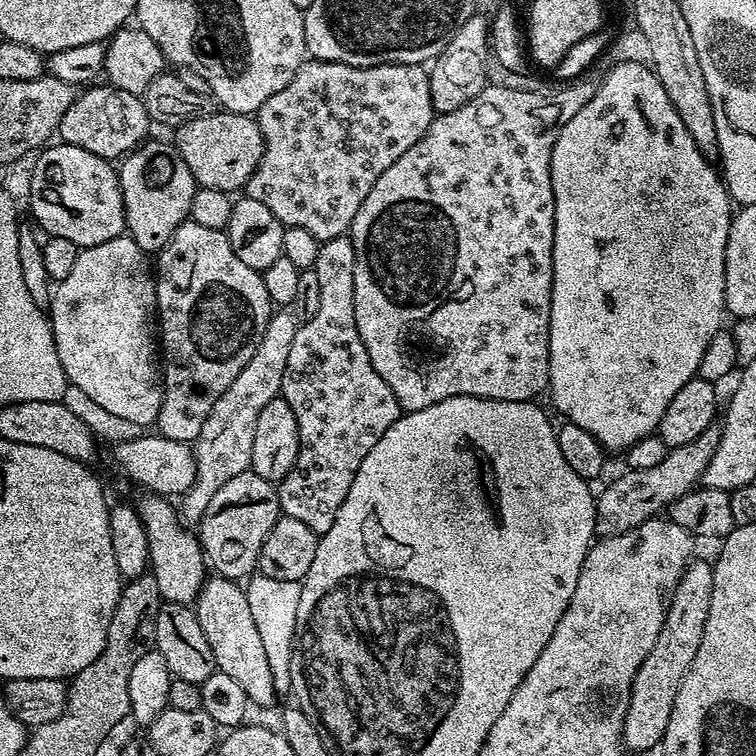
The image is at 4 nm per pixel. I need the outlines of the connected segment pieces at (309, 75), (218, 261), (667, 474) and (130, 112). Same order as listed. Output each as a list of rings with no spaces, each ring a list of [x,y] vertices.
[[[305,59],[294,78],[290,78],[290,82],[282,90],[278,90],[278,94],[262,102],[262,106],[254,113],[256,126],[260,129],[262,151],[256,169],[252,171],[252,177],[247,182],[246,195],[262,202],[262,206],[266,206],[266,210],[270,210],[270,214],[274,214],[274,218],[278,218],[278,222],[285,228],[301,227],[307,233],[314,234],[314,238],[321,242],[345,235],[352,227],[354,214],[358,214],[358,206],[366,202],[366,194],[370,194],[376,179],[386,170],[390,170],[390,166],[394,166],[394,162],[398,162],[398,158],[402,158],[402,154],[406,154],[406,150],[410,150],[410,146],[414,146],[414,142],[418,142],[418,138],[422,138],[422,134],[430,130],[437,111],[430,98],[428,74],[429,69],[419,64],[379,64],[363,68],[338,62]]]
[[[191,218],[180,224],[167,246],[160,249],[154,260],[154,275],[164,390],[155,427],[161,436],[192,442],[202,430],[214,402],[222,398],[226,386],[230,386],[230,382],[242,374],[246,362],[254,358],[254,350],[270,322],[274,305],[266,294],[263,275],[234,254],[227,231],[209,230]]]
[[[716,426],[702,430],[694,442],[669,448],[658,466],[650,470],[624,470],[617,480],[610,481],[604,493],[596,496],[596,536],[617,536],[642,522],[657,519],[674,501],[697,487],[704,479],[706,466],[710,466],[710,458],[714,458],[714,450],[718,450],[720,433]]]
[[[111,86],[96,87],[85,87],[77,95],[70,110],[62,114],[58,136],[63,143],[82,146],[82,150],[90,150],[90,154],[98,154],[98,158],[116,162],[149,139],[148,107],[144,105],[141,97],[126,90],[118,90]]]

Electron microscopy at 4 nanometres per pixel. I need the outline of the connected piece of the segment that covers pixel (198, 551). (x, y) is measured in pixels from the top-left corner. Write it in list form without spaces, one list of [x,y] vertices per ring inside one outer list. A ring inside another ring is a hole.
[[[155,494],[141,497],[140,501],[135,501],[134,507],[142,518],[142,526],[146,526],[148,562],[152,577],[158,582],[160,595],[169,604],[191,605],[206,581],[204,550],[197,533],[186,527],[180,519],[177,505],[171,499]]]

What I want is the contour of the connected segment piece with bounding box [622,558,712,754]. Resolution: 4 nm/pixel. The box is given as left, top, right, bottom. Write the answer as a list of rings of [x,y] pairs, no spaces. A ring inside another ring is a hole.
[[[699,558],[693,559],[680,575],[667,601],[658,642],[654,650],[646,654],[646,662],[642,662],[634,678],[630,706],[622,726],[624,747],[629,753],[643,754],[647,748],[657,747],[663,741],[666,726],[670,726],[674,698],[678,698],[678,686],[682,686],[682,678],[686,678],[686,670],[690,670],[694,654],[698,654],[698,642],[702,642],[702,634],[706,630],[706,614],[710,614],[711,597],[712,564]]]

